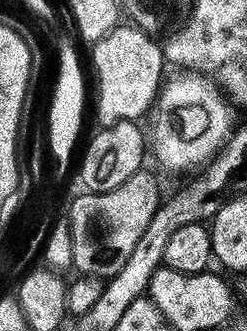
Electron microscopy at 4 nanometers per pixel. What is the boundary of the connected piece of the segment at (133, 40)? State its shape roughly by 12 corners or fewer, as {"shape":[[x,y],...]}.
{"shape":[[120,24],[90,50],[96,125],[144,117],[163,83],[162,45]]}

